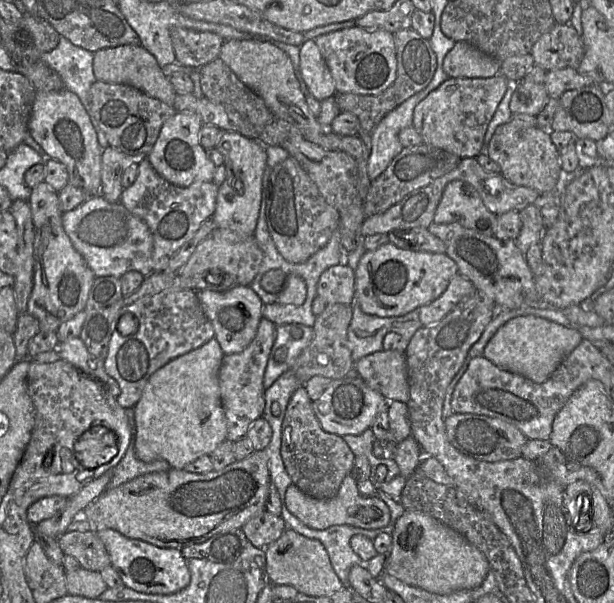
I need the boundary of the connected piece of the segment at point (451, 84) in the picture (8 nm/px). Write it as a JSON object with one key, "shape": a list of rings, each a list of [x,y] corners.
{"shape":[[[498,74],[491,78],[448,78],[430,92],[414,109],[412,127],[429,144],[463,158],[481,154],[485,133],[496,109],[504,97],[509,82]]]}

